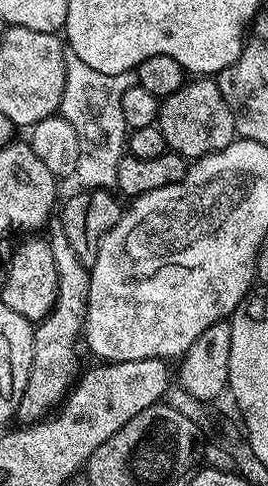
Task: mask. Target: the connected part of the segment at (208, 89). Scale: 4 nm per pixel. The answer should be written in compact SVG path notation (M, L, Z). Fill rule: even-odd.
M211 79L188 80L173 95L162 98L157 124L168 150L188 159L221 151L237 137L233 111L229 111L229 103L225 103L218 84Z

